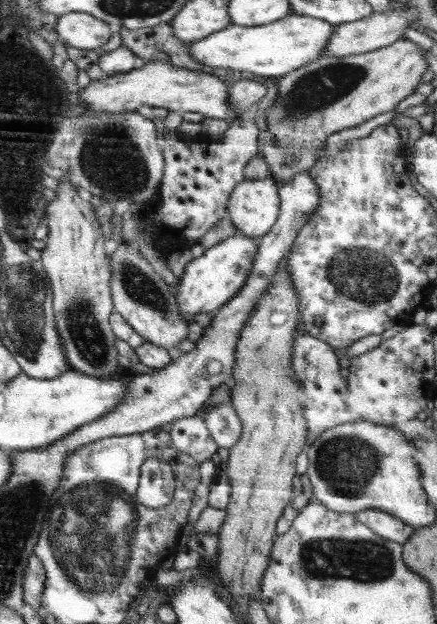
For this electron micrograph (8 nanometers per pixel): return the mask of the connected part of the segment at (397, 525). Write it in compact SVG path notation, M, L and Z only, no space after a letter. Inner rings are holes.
M367 509L366 511L356 512L354 515L363 524L378 533L379 536L402 545L417 529L399 517L379 509Z

